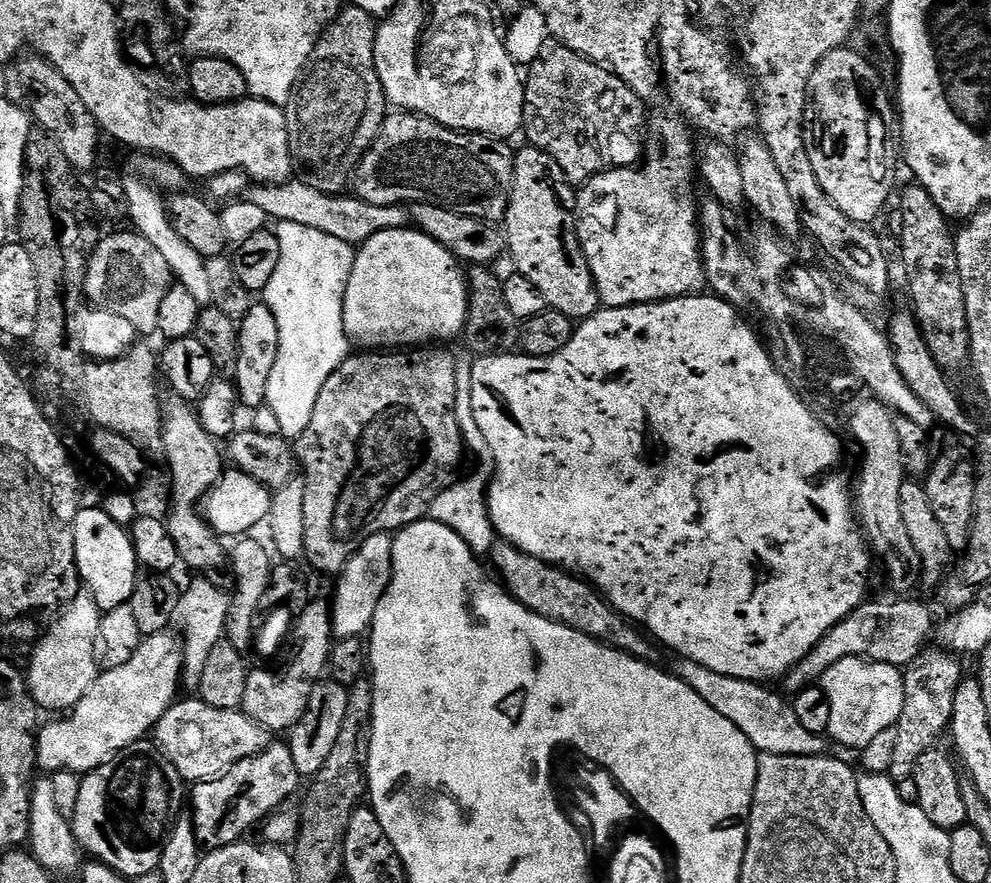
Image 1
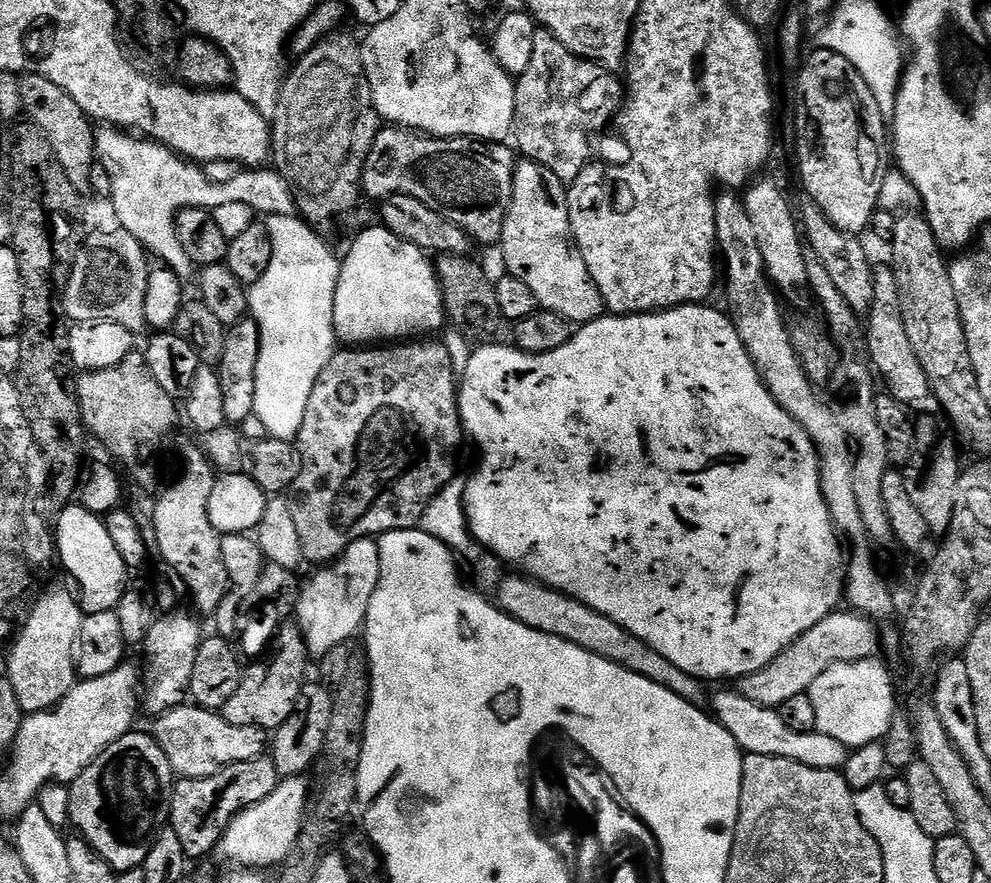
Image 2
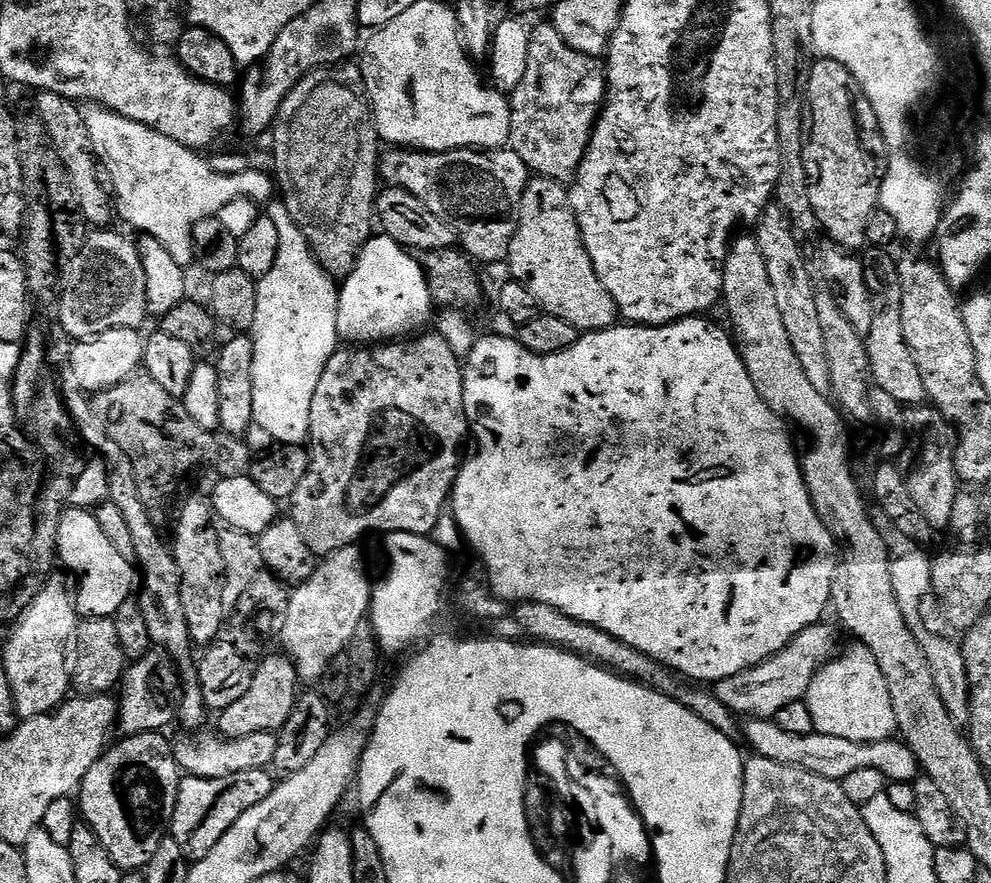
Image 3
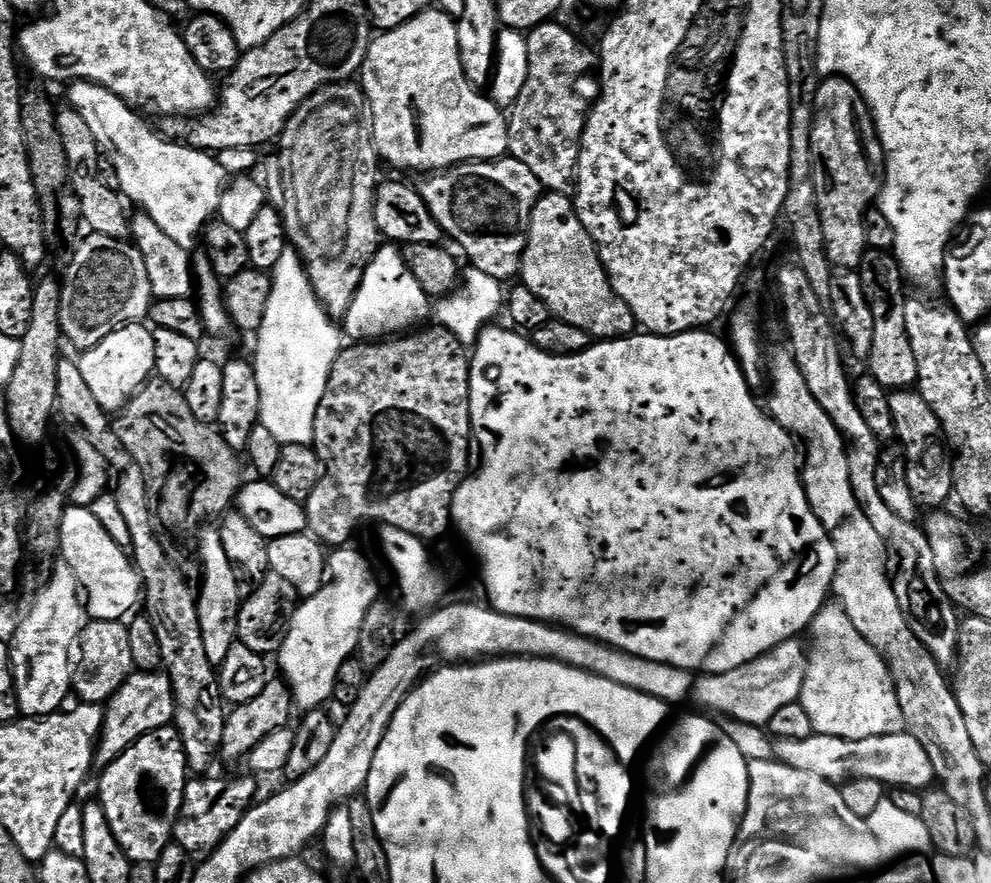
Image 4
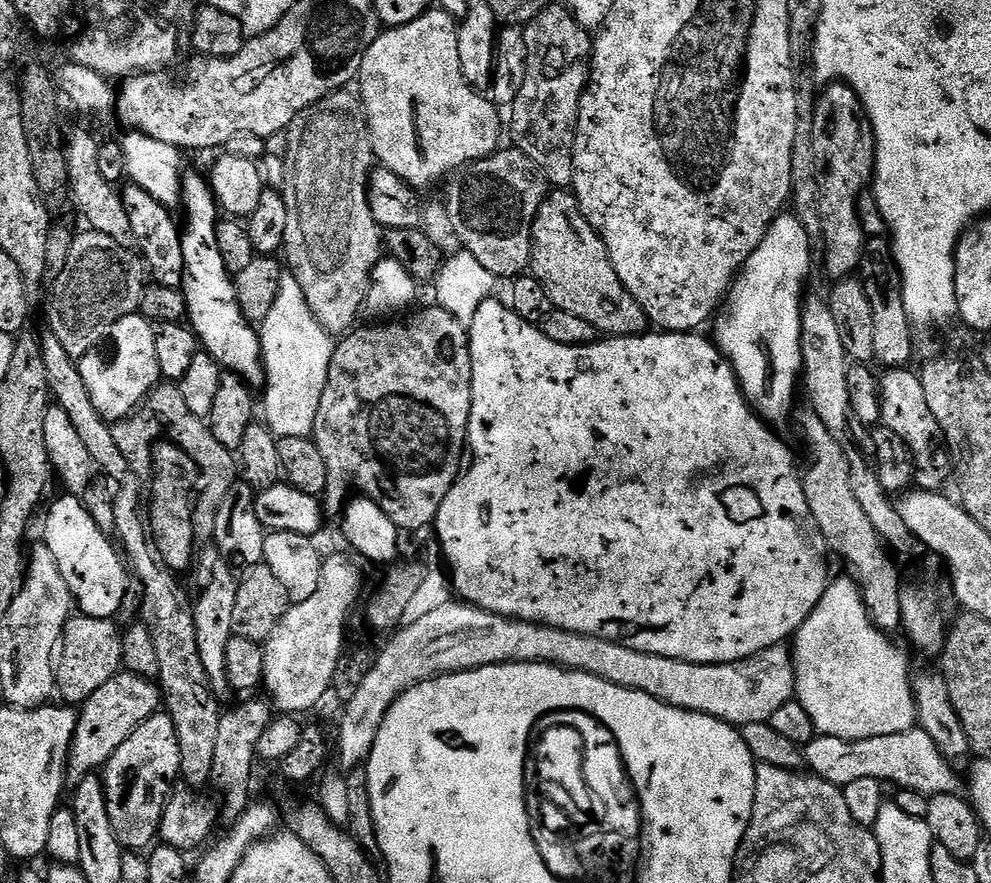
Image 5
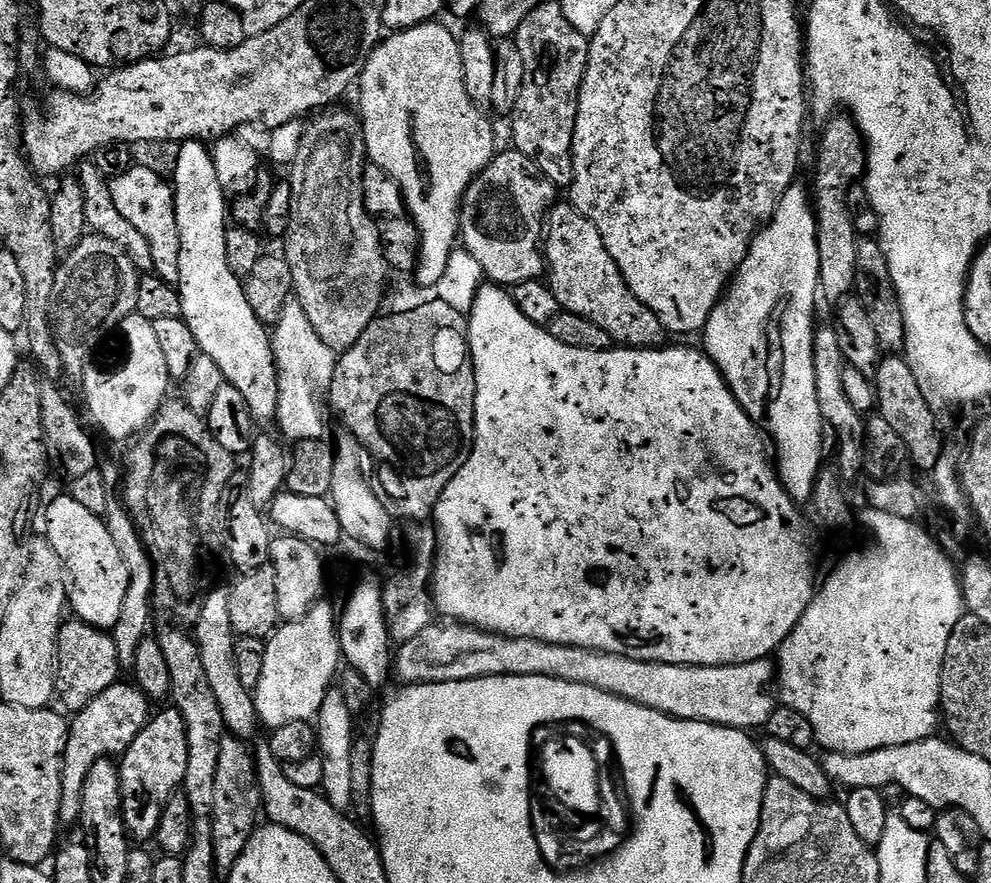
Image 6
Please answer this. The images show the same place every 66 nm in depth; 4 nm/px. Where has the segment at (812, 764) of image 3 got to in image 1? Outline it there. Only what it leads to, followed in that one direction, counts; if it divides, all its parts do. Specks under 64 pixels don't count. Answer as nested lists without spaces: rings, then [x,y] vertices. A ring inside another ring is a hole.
[[[680,660],[676,674],[680,679],[702,698],[702,702],[710,702],[722,718],[728,718],[746,734],[746,738],[756,747],[757,753],[769,756],[818,756],[825,751],[824,736],[815,736],[794,714],[791,703],[783,700],[776,692],[771,692],[771,687],[760,682],[730,678],[726,674],[715,674],[698,662]]]

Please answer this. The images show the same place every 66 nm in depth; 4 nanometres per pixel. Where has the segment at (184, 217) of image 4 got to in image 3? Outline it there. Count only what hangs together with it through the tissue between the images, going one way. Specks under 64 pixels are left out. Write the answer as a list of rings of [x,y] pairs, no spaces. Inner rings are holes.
[[[85,103],[82,111],[86,128],[90,130],[92,151],[103,171],[112,175],[110,188],[118,205],[119,219],[121,216],[126,223],[133,224],[137,233],[163,241],[168,236],[188,238],[193,224],[207,216],[219,216],[222,206],[234,200],[250,199],[264,206],[273,199],[275,182],[256,166],[242,173],[224,175],[216,172],[199,151],[182,146],[174,138],[166,138],[166,134],[137,120],[112,112],[103,104]]]

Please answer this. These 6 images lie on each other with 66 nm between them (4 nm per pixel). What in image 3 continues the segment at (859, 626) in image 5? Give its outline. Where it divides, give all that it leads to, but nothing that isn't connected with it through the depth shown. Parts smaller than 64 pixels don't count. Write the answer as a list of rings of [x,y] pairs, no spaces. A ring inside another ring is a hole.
[[[855,646],[848,653],[837,655],[828,661],[820,669],[814,682],[810,682],[810,690],[806,697],[806,703],[814,718],[814,726],[817,732],[823,736],[834,738],[850,738],[850,742],[859,744],[873,744],[879,740],[889,739],[897,731],[896,715],[890,698],[890,690],[882,670],[876,667],[876,660],[871,652],[863,646]]]

